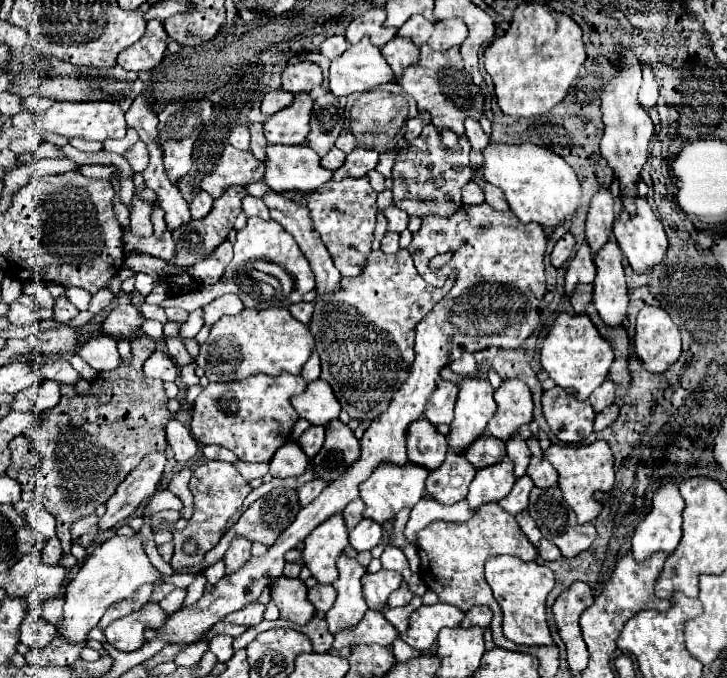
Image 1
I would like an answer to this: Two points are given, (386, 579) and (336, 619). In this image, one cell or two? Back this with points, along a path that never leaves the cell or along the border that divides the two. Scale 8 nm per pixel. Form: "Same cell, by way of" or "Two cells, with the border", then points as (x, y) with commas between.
Two cells, with the border (367, 572), (361, 578), (361, 584), (362, 593), (365, 602), (367, 603), (368, 609)

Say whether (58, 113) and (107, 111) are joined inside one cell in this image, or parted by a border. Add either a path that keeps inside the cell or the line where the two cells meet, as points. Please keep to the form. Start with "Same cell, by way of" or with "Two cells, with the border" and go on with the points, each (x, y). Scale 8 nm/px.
Same cell, by way of (94, 107)

